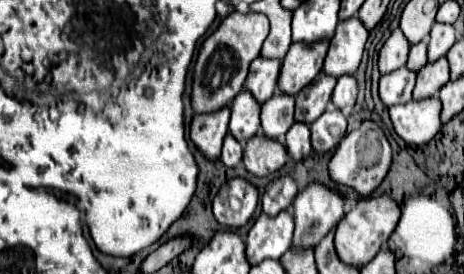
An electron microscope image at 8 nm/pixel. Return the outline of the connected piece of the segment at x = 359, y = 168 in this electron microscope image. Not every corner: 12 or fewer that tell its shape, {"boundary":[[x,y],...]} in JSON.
{"boundary":[[366,119],[334,151],[336,183],[370,193],[386,177],[392,147]]}

